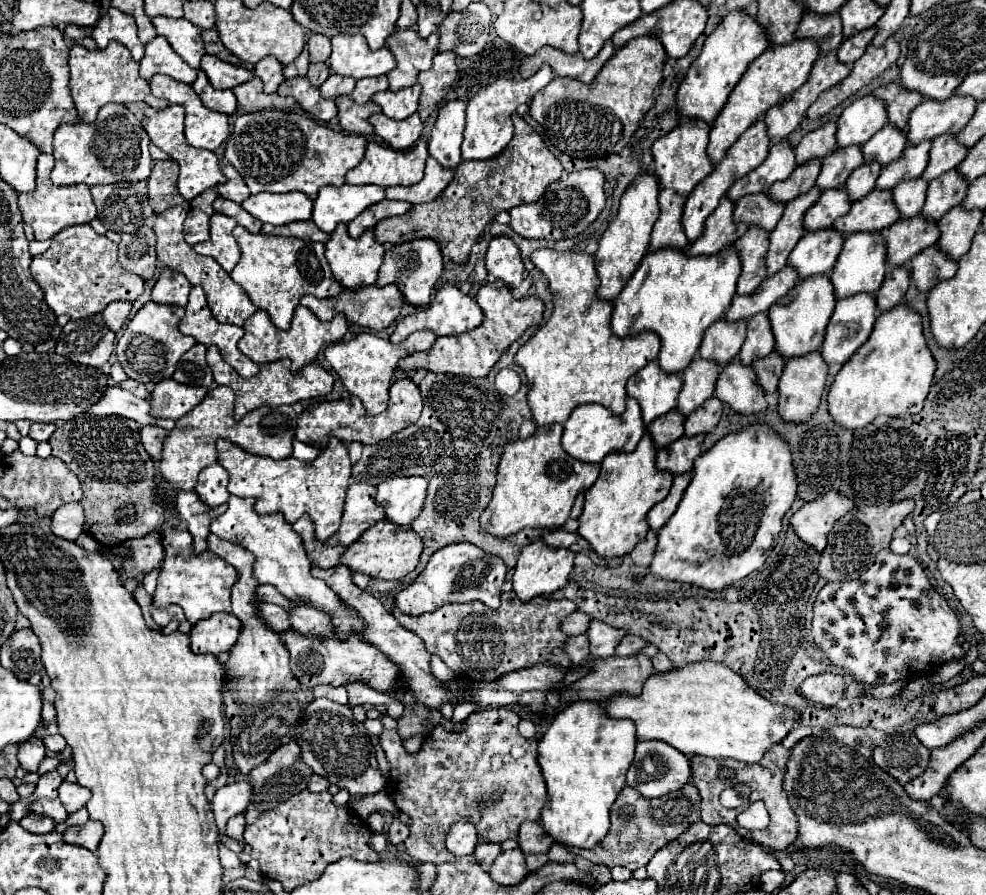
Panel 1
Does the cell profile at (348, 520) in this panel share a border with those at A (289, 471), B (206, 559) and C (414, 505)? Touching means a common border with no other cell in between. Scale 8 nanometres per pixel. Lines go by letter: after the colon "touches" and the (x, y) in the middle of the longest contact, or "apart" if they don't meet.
A: touches (342, 513)
B: apart
C: touches (379, 503)

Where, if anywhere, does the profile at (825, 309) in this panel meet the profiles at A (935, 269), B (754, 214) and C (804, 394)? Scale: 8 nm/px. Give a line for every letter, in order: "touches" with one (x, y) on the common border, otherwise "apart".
A: apart
B: apart
C: touches (803, 354)

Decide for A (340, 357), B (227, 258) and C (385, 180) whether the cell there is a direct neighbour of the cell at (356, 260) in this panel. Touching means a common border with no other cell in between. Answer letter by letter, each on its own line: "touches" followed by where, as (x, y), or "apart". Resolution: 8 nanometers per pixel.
A: apart
B: apart
C: apart

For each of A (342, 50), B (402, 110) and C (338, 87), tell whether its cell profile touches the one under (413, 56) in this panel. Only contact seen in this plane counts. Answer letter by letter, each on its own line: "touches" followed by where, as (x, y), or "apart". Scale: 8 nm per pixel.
A: touches (393, 57)
B: touches (402, 87)
C: apart

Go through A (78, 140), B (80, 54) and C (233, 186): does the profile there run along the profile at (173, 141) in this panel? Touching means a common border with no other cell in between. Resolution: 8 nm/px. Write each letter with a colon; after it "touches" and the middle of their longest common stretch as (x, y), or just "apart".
A: touches (139, 123)
B: touches (148, 105)
C: touches (223, 175)

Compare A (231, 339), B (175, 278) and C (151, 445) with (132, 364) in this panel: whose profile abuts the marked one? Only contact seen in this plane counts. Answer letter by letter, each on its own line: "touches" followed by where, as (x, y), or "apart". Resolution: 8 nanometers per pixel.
A: touches (184, 333)
B: touches (167, 303)
C: apart

